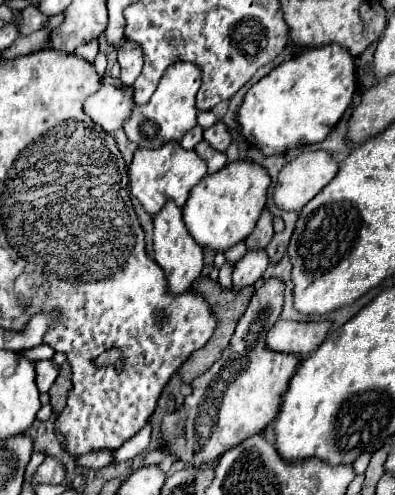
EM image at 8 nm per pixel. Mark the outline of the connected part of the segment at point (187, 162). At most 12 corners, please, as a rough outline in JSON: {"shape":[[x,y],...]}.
{"shape":[[178,141],[136,149],[132,195],[154,217],[168,199],[184,207],[206,175]]}

